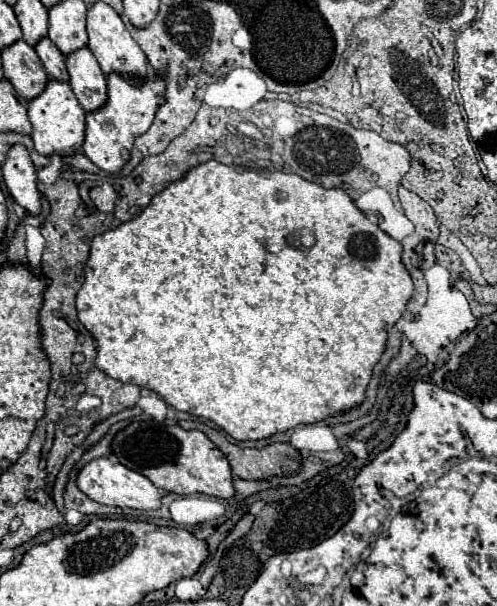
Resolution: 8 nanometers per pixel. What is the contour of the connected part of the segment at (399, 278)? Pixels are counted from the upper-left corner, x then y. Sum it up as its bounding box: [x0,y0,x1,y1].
[77,160,413,440]

